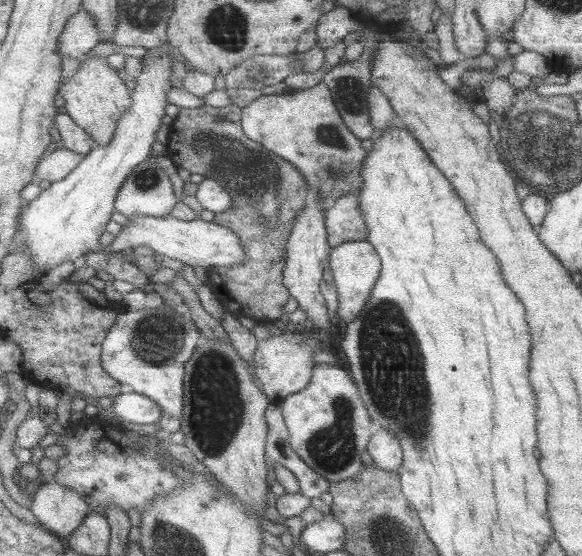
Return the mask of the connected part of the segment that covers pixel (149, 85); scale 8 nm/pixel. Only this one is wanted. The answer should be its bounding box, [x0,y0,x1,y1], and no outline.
[17,49,174,275]

